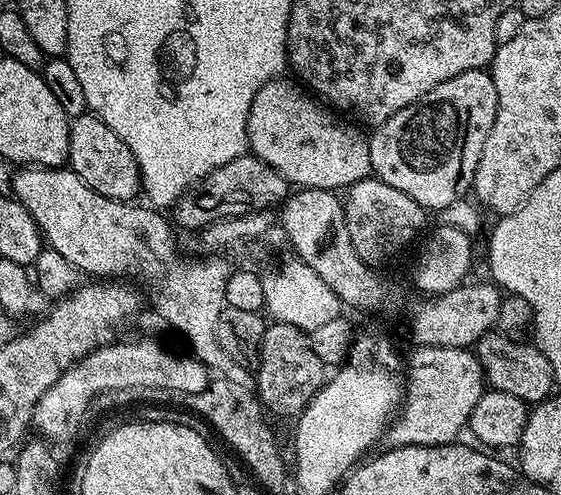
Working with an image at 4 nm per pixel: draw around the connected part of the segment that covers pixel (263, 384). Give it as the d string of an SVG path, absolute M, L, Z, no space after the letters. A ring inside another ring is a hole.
M275 321L269 322L264 328L260 360L256 363L255 394L261 404L269 412L276 415L299 416L300 412L324 386L326 382L326 366L308 340L309 332L298 329L294 325L286 325Z

